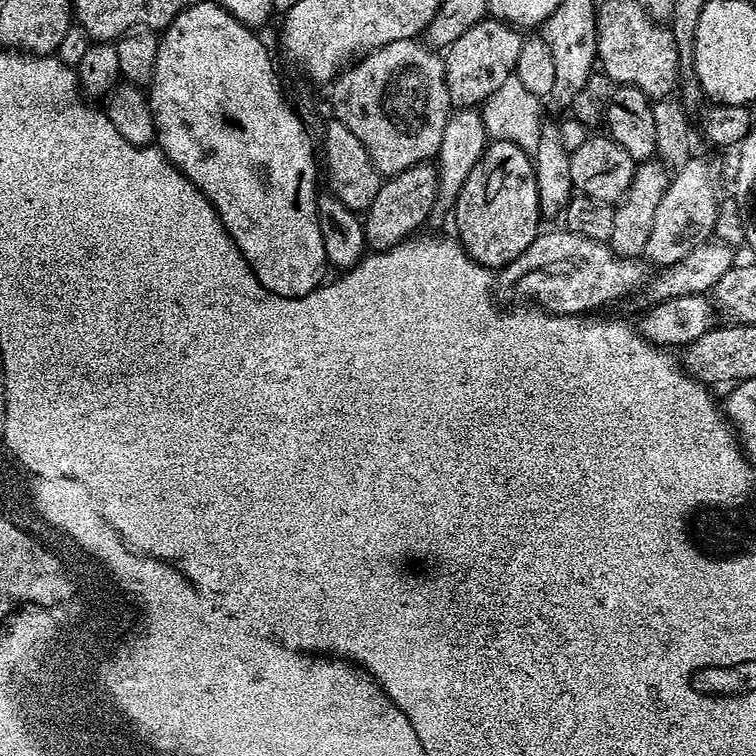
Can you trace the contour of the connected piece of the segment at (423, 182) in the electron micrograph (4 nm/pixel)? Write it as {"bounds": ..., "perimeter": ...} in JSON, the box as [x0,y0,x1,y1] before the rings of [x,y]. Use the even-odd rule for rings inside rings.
{"bounds":[362,163,437,250],"perimeter":[[[431,163],[416,164],[410,170],[402,170],[397,176],[389,176],[381,183],[374,202],[362,216],[364,243],[369,249],[383,250],[401,244],[413,234],[419,233],[424,219],[437,207],[437,169]]]}

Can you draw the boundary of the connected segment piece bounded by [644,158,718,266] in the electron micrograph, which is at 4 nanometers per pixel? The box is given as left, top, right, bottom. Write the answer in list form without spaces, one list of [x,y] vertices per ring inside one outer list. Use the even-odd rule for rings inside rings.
[[[689,158],[671,177],[666,194],[658,206],[658,214],[654,214],[654,226],[650,230],[650,238],[646,238],[644,256],[652,259],[657,266],[677,264],[679,260],[688,257],[694,244],[694,239],[688,233],[688,220],[697,216],[704,220],[705,232],[714,233],[718,199],[716,200],[716,188],[712,185],[712,168],[706,161],[696,159]]]

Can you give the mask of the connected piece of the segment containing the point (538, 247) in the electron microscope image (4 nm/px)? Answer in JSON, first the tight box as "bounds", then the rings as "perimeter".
{"bounds":[498,230,645,316],"perimeter":[[[544,230],[518,258],[504,265],[498,276],[498,292],[520,300],[516,302],[535,302],[557,316],[592,314],[607,300],[623,301],[645,283],[640,263],[636,258],[617,256],[607,243],[590,240],[579,232]]]}

